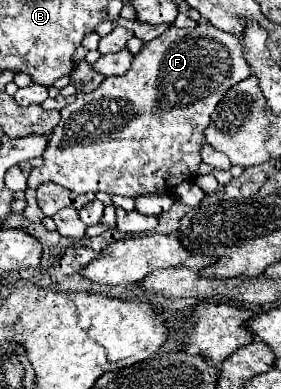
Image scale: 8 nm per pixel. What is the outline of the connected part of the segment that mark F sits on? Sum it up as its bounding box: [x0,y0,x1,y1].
[27,24,251,196]

